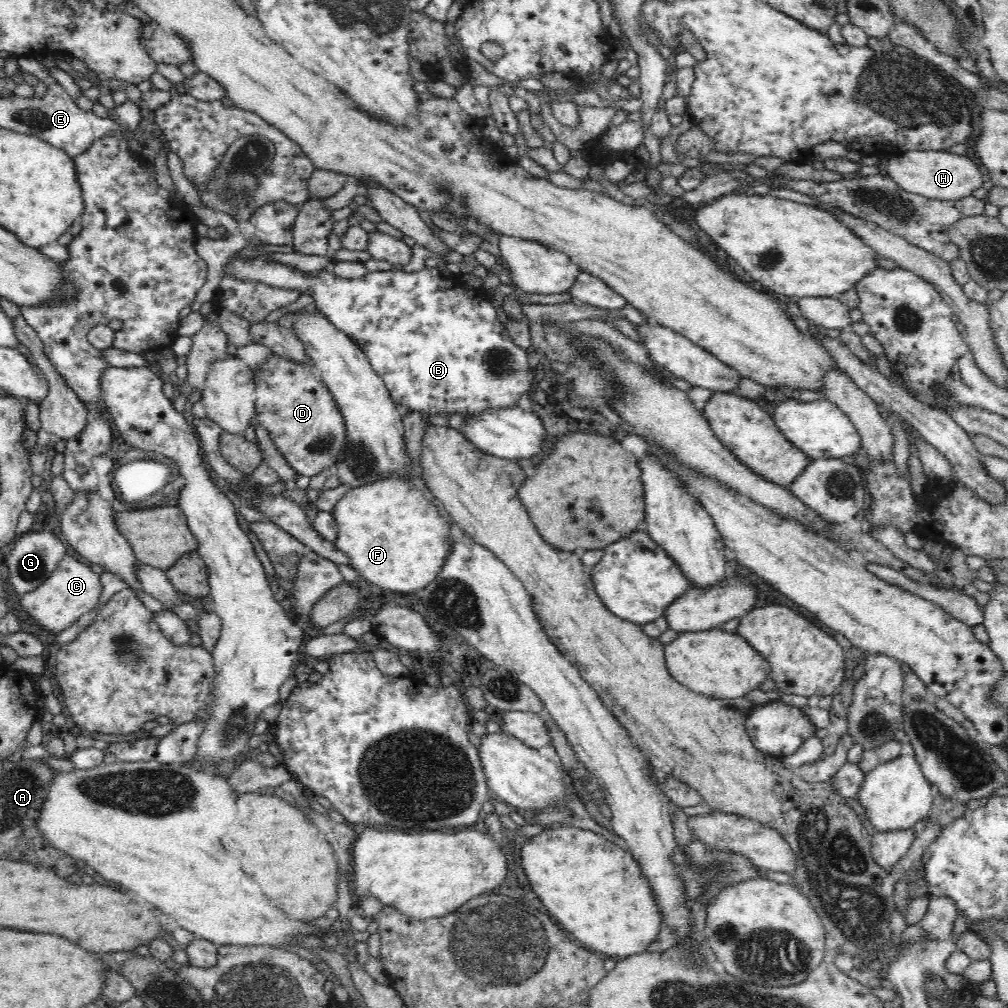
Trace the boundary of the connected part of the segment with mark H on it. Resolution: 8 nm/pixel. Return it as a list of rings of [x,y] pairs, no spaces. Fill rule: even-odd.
[[[910,151],[900,155],[889,156],[889,160],[884,164],[889,177],[900,185],[904,190],[914,194],[920,194],[926,198],[938,200],[958,200],[965,196],[972,195],[972,191],[982,186],[982,172],[978,165],[968,156],[958,156],[946,151]]]

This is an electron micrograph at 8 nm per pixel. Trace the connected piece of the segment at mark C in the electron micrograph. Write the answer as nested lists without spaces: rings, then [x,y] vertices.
[[[66,555],[58,563],[56,570],[38,588],[20,597],[20,608],[44,632],[58,635],[67,630],[68,626],[74,624],[83,614],[96,607],[102,591],[100,575],[93,572],[88,565]]]

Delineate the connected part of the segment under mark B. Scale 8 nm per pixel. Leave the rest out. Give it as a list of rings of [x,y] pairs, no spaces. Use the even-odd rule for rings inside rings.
[[[233,255],[230,256],[229,262],[224,268],[224,275],[232,275],[232,277],[236,277],[237,279],[254,280],[276,288],[296,289],[296,291],[300,291],[300,294],[302,292],[310,292],[311,296],[313,296],[316,309],[324,314],[338,330],[347,334],[350,340],[368,357],[372,369],[383,379],[392,401],[397,405],[407,406],[412,411],[422,411],[429,415],[439,415],[438,413],[443,412],[448,418],[450,418],[454,412],[458,412],[464,419],[472,418],[472,416],[476,416],[476,413],[482,411],[514,406],[522,395],[530,394],[534,390],[535,385],[532,385],[534,376],[529,376],[529,372],[532,369],[528,363],[527,352],[514,344],[510,335],[508,335],[500,310],[496,310],[492,307],[492,302],[482,294],[480,289],[472,286],[469,288],[465,287],[462,280],[458,280],[451,272],[446,272],[441,267],[424,267],[417,272],[396,271],[394,269],[388,271],[368,271],[360,278],[345,279],[336,276],[331,268],[327,268],[319,273],[308,274],[295,267],[279,262],[260,260],[259,258],[256,258],[256,260],[243,260],[243,258],[237,258],[237,256]]]

